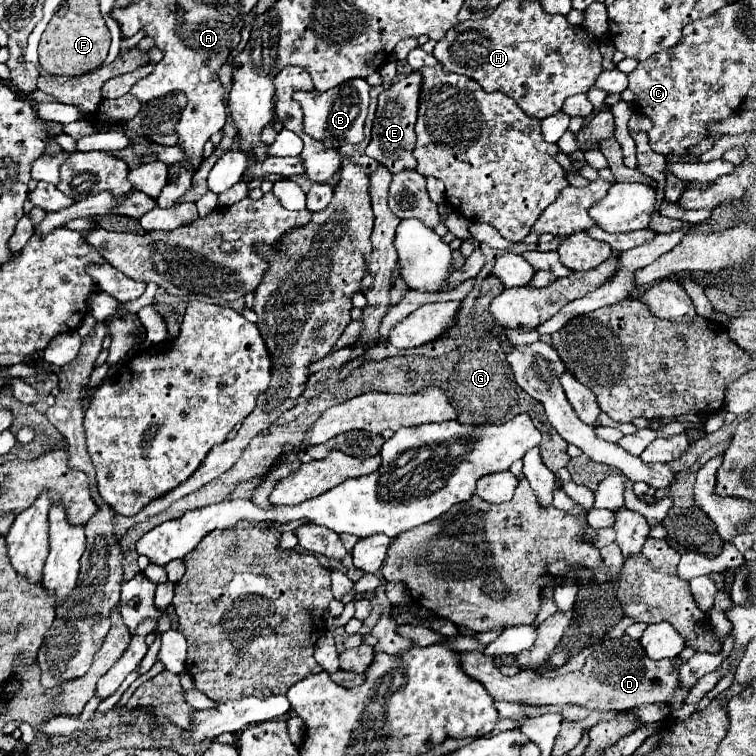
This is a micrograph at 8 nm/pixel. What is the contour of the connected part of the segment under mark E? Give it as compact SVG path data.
M413 71L405 79L393 83L379 95L379 105L373 121L373 139L367 145L365 153L385 165L391 173L399 173L401 169L415 169L413 145L415 145L415 121L419 109L419 91L421 91L421 73Z

